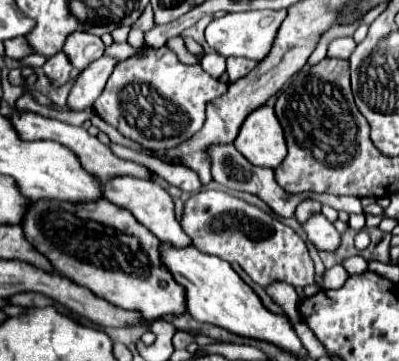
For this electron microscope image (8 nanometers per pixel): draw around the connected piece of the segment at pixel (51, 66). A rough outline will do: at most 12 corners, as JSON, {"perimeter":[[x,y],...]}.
{"perimeter":[[66,53],[52,55],[42,69],[52,87],[76,79]]}

